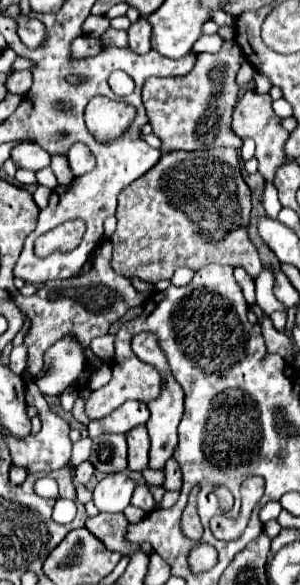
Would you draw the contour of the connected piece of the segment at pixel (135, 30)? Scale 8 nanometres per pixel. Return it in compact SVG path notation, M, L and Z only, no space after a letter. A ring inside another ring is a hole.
M139 16L139 20L131 24L129 48L137 54L145 54L151 48L151 24L147 24L145 16Z

